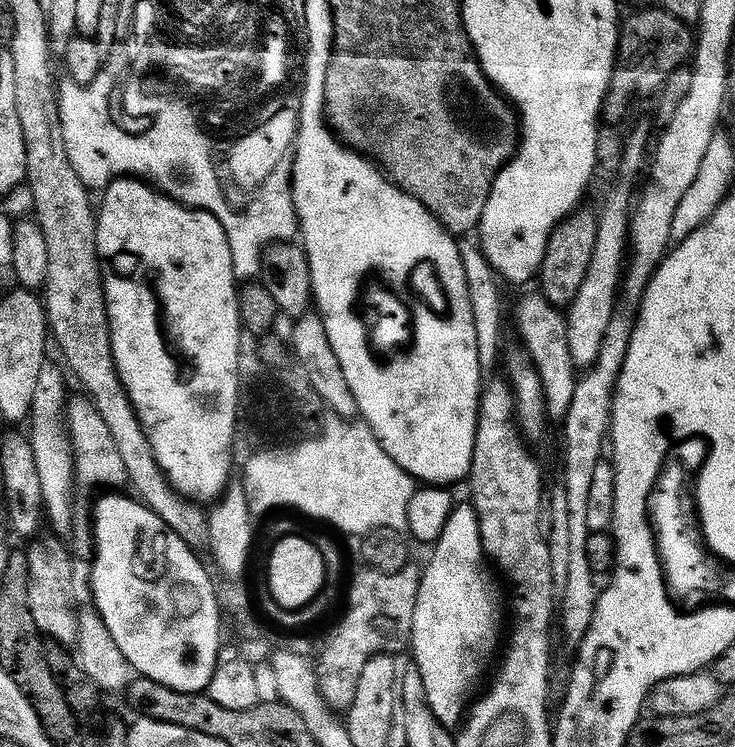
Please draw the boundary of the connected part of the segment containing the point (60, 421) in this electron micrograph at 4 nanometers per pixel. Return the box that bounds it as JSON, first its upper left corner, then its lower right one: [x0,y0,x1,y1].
[28,358,74,534]

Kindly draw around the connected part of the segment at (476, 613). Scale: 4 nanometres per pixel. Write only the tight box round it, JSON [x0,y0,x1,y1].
[411,506,500,726]

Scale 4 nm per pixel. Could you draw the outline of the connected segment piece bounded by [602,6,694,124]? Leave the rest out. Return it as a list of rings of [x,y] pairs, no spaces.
[[[649,6],[632,10],[628,17],[619,21],[620,40],[616,43],[616,65],[608,93],[604,96],[602,116],[605,121],[616,124],[628,112],[632,99],[639,92],[659,90],[666,78],[681,67],[693,55],[694,32],[685,21],[670,14],[663,6]]]

